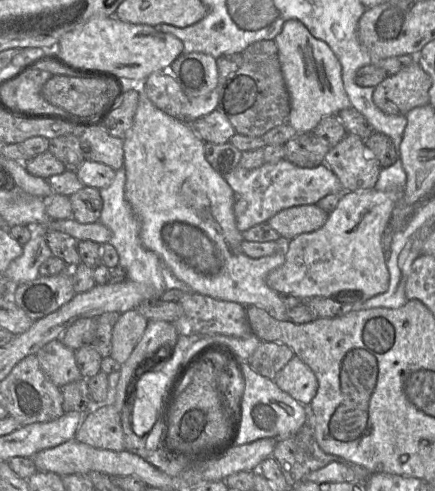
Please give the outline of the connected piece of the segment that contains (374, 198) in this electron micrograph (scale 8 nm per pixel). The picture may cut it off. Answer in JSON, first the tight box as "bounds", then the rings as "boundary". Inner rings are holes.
{"bounds":[266,189,400,302],"boundary":[[[371,189],[367,191],[343,192],[341,194],[340,200],[336,208],[329,214],[325,224],[320,229],[310,233],[301,234],[285,243],[285,251],[284,251],[285,261],[280,267],[276,268],[275,270],[273,270],[268,274],[266,279],[267,285],[279,294],[290,294],[303,301],[312,298],[329,298],[335,300],[334,296],[336,296],[337,294],[343,291],[356,291],[360,293],[361,300],[358,302],[364,302],[375,296],[383,294],[388,289],[389,271],[387,269],[386,258],[382,249],[382,235],[385,229],[387,228],[387,226],[390,225],[392,211],[399,201],[400,201],[400,194],[398,191],[382,192],[382,191],[377,191],[375,189]]]}

